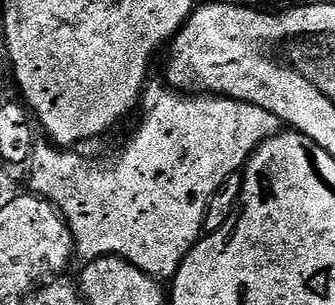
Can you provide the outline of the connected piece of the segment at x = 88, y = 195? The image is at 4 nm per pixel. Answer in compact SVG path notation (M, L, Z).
M207 93L197 94L197 99L188 99L192 97L181 97L179 94L164 95L152 108L148 111L148 116L140 123L140 128L132 135L132 140L124 147L124 152L117 157L113 163L99 163L96 159L87 159L84 155L79 155L76 149L60 149L57 150L51 142L37 142L34 152L35 158L41 159L44 163L52 163L56 159L56 167L36 167L32 171L32 187L31 194L40 195L43 199L48 199L60 210L64 220L68 222L68 228L72 230L72 236L76 241L75 254L81 255L81 260L87 261L97 259L98 257L106 257L113 255L114 257L122 257L129 259L138 269L142 269L142 273L153 275L154 278L161 281L168 281L175 276L176 271L182 265L182 261L190 254L192 248L200 242L202 232L204 231L204 214L210 205L210 197L214 197L214 193L218 193L218 189L222 185L222 181L226 181L230 176L237 174L248 162L248 158L256 152L270 137L280 134L282 124L279 117L274 113L270 113L266 109L262 109L253 103L246 101L238 101L237 99L228 99L225 95L210 95Z

